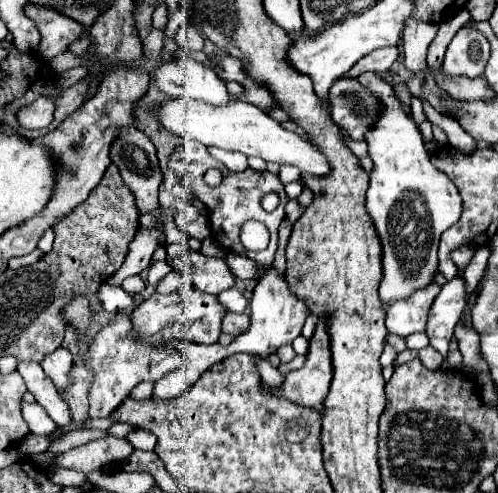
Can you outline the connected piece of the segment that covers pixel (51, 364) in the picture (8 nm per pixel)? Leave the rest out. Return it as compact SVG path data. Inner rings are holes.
M59 347L51 355L47 355L47 359L43 359L41 367L43 367L45 375L53 381L53 385L57 389L61 389L61 387L65 387L69 383L69 377L67 375L69 375L71 363L73 363L73 355L67 349Z

